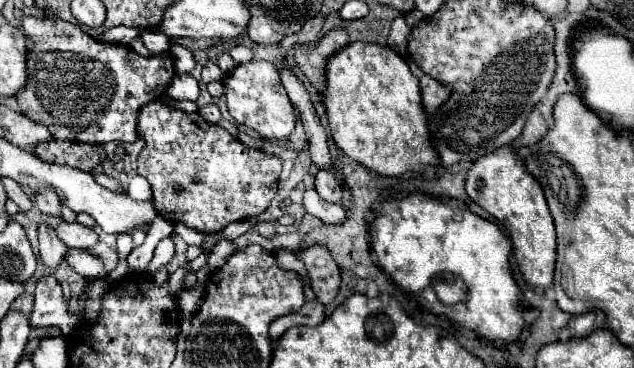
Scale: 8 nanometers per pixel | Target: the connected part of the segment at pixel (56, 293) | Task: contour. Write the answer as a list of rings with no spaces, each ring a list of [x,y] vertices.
[[[44,276],[36,284],[36,302],[34,302],[34,312],[30,316],[30,322],[34,328],[48,328],[48,326],[58,326],[64,336],[74,334],[74,328],[68,324],[70,312],[68,304],[64,300],[62,288],[54,276]]]

